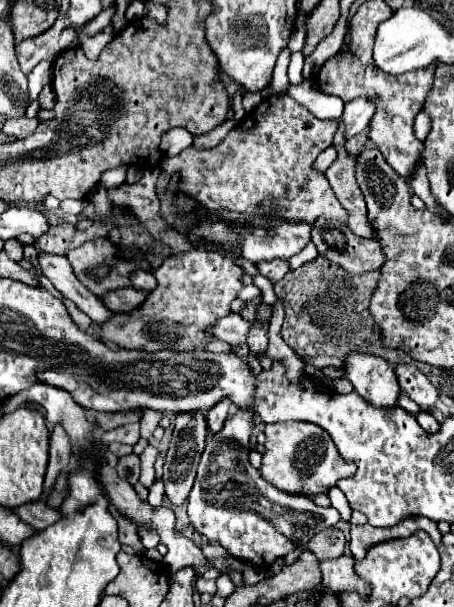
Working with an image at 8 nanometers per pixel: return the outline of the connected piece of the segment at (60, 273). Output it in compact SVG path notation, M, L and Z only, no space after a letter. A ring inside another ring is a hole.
M40 253L38 255L38 265L42 273L52 281L52 285L64 293L70 301L76 303L78 309L82 309L94 323L104 323L112 313L100 303L94 293L90 293L78 277L74 277L74 271L66 257L62 255L50 255L50 253Z

